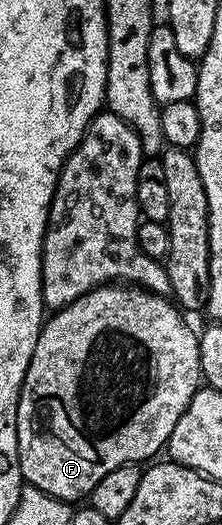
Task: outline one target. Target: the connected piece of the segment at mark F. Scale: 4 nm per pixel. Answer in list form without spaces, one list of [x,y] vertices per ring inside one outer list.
[[[140,285],[95,287],[65,307],[56,308],[46,318],[39,333],[39,341],[35,345],[35,353],[31,353],[31,365],[27,365],[27,373],[23,377],[17,406],[17,456],[21,466],[21,478],[28,486],[38,487],[43,493],[56,499],[84,500],[93,492],[95,485],[99,485],[99,481],[103,481],[103,477],[111,473],[111,469],[119,469],[128,463],[144,464],[154,458],[152,455],[160,447],[162,450],[168,444],[179,417],[183,417],[187,405],[203,383],[199,335],[185,324],[184,318],[186,316],[166,296],[157,295]]]

